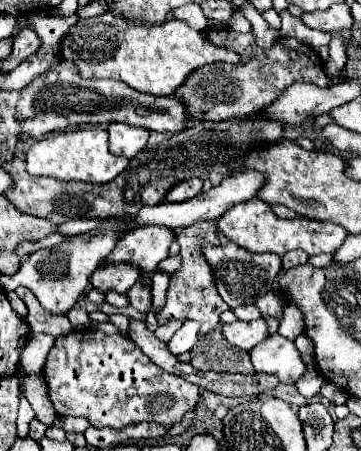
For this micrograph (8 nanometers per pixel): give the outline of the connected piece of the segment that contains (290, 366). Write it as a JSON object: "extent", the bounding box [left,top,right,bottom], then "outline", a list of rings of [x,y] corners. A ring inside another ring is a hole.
{"extent":[249,334,305,384],"outline":[[[271,334],[265,344],[253,348],[249,354],[257,372],[273,374],[283,384],[295,384],[305,374],[299,350],[291,340],[279,334]]]}

